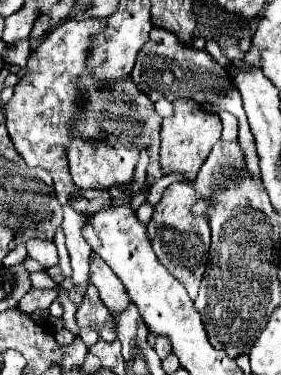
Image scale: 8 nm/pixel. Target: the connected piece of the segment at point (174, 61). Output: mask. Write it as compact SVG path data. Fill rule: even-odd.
M161 29L161 33L157 33L157 39L151 39L143 45L143 49L139 51L137 63L133 67L133 79L139 85L139 89L143 89L149 99L155 103L157 99L165 97L169 101L175 99L195 99L199 103L211 103L217 105L219 109L225 109L229 113L233 113L239 119L239 147L245 155L245 163L249 173L253 175L257 185L261 183L261 173L259 173L259 159L257 159L257 151L253 145L253 135L241 105L241 97L239 91L233 87L231 77L227 75L225 67L221 63L217 63L207 51L195 49L191 45L183 45L183 41L179 41L179 37L175 37L175 33ZM245 141L251 141L245 143Z

